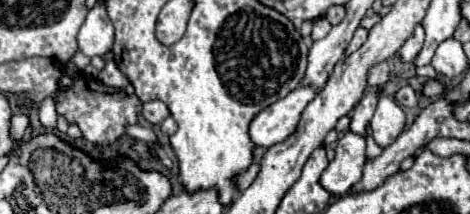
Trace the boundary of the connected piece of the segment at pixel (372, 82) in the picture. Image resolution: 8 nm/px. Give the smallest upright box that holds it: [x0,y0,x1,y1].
[368,61,390,87]

